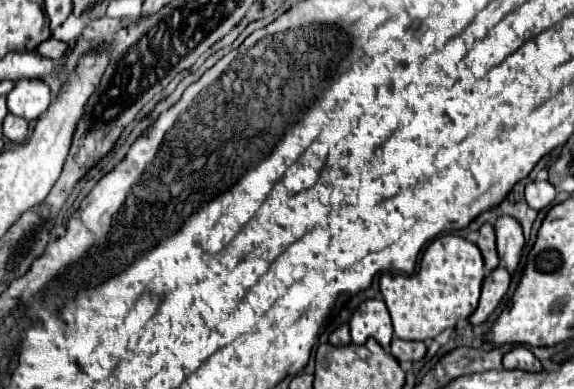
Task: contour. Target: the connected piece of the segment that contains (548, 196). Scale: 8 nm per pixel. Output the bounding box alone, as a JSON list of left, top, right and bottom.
[525,181,557,211]

